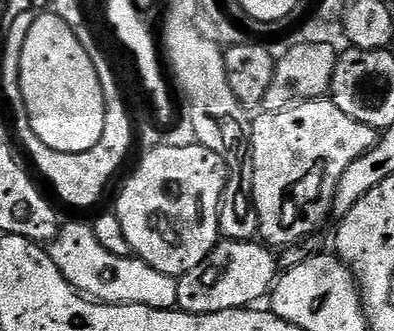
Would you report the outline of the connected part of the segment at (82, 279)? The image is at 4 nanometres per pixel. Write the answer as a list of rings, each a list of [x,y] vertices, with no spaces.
[[[70,221],[66,225],[65,222],[54,240],[49,242],[48,252],[64,279],[68,279],[70,286],[87,298],[115,305],[143,305],[153,309],[172,309],[177,306],[178,278],[164,275],[164,271],[156,271],[156,267],[144,263],[140,257],[112,255],[108,247],[100,247],[100,239],[96,239],[93,224]]]

